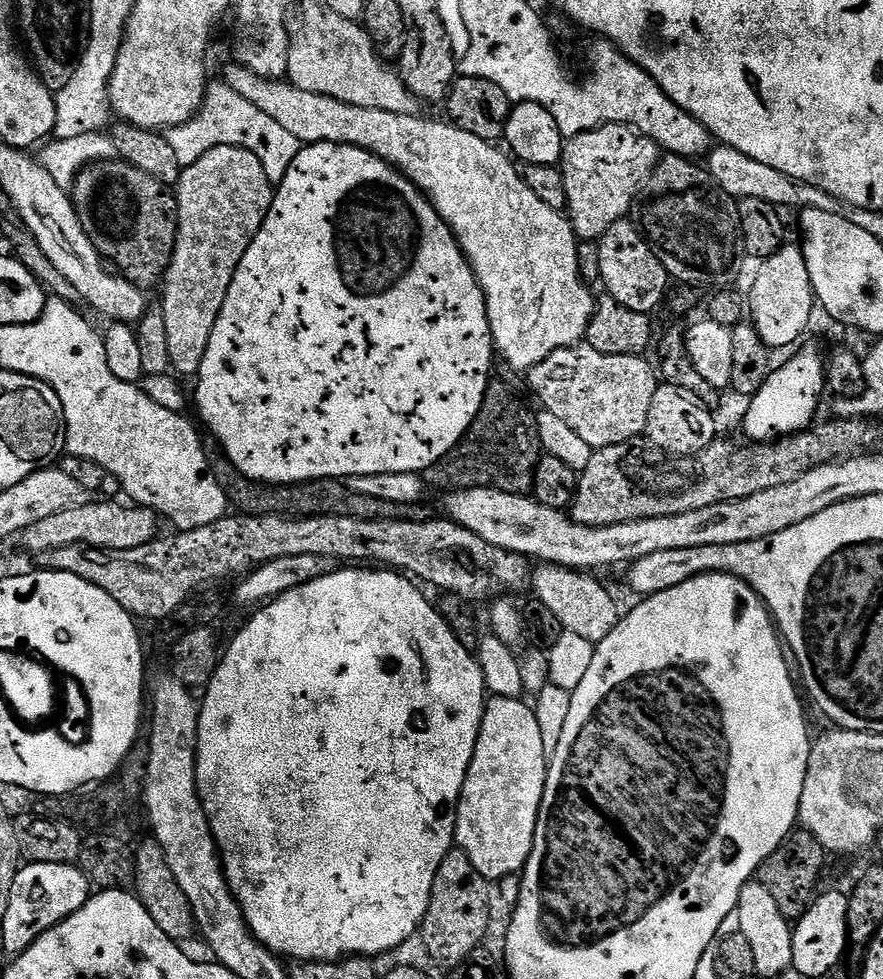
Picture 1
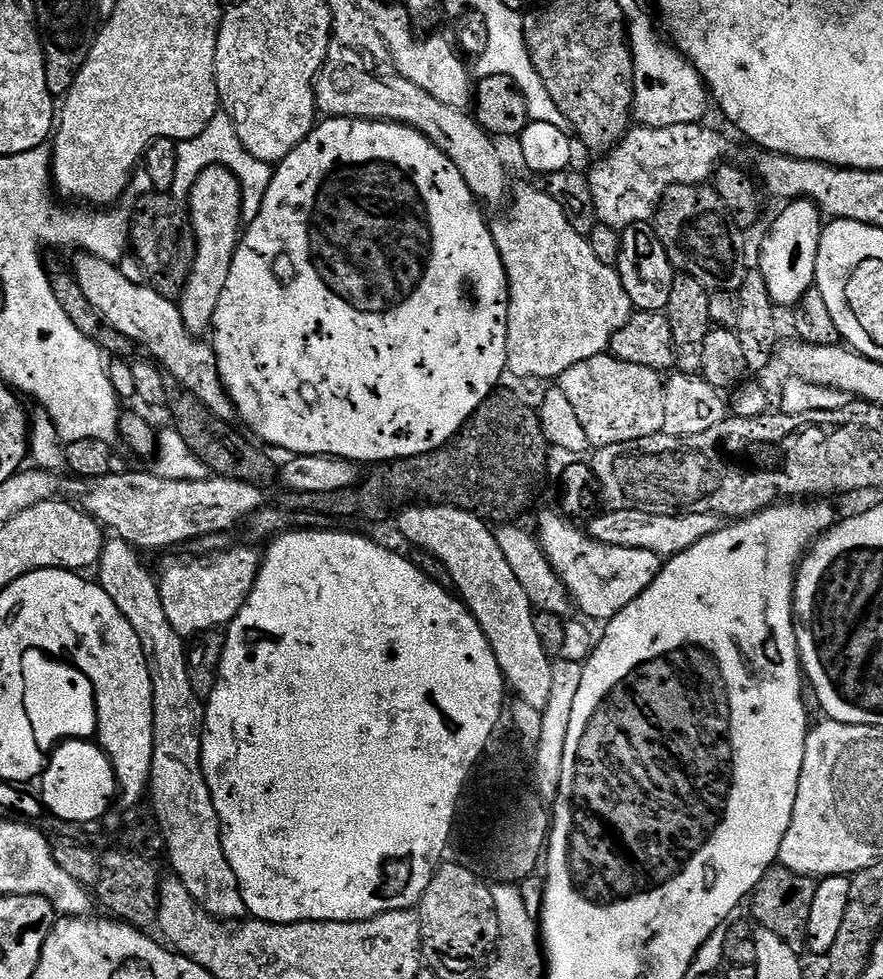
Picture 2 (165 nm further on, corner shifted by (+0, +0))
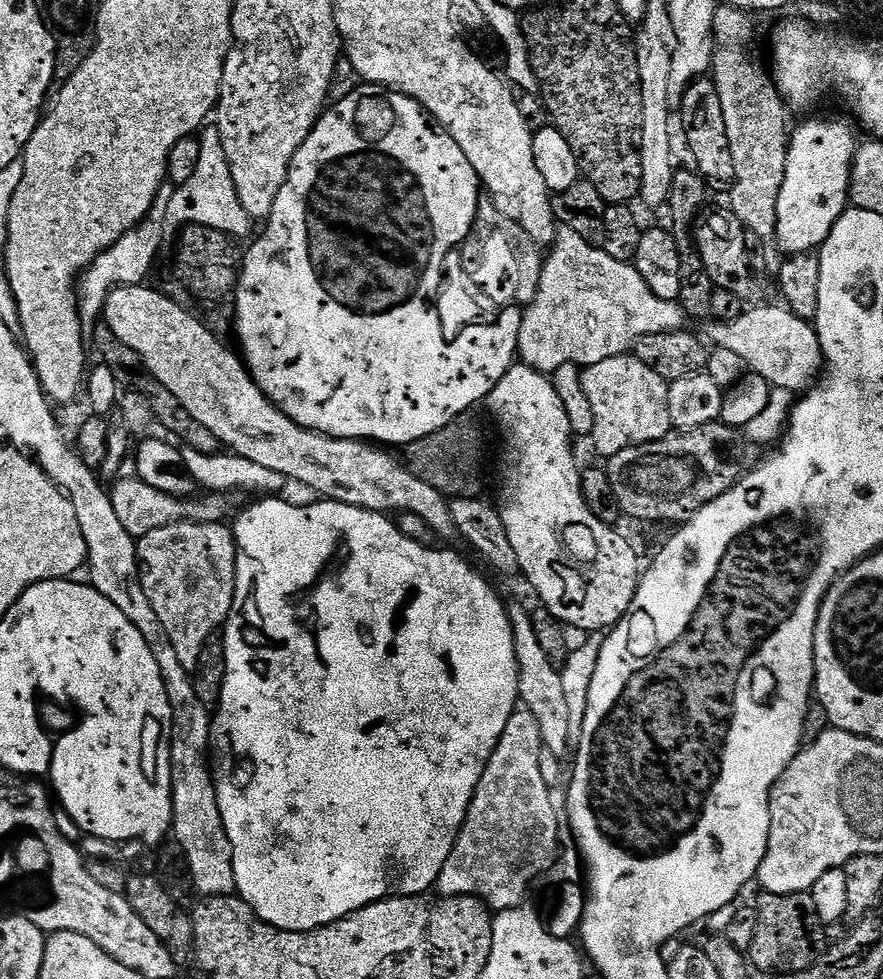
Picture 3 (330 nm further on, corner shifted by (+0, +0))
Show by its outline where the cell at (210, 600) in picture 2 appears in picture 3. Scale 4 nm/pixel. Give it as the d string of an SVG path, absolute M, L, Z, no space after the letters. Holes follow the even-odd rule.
M183 520L150 534L139 537L136 542L136 557L140 559L140 585L162 622L162 630L170 638L170 646L178 654L178 662L186 666L190 673L198 666L198 654L202 654L205 640L213 639L223 629L228 616L232 613L232 603L236 597L236 538L227 523L199 524L193 520Z

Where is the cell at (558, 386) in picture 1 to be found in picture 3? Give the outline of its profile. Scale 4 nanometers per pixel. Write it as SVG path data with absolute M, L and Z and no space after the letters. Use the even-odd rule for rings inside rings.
M625 354L606 358L606 362L589 364L581 371L582 388L590 398L590 406L594 409L594 430L590 437L591 443L596 443L598 451L604 458L611 458L630 446L638 446L646 442L660 440L673 431L670 422L670 406L668 405L669 381L663 380L646 362L642 362L634 354Z

